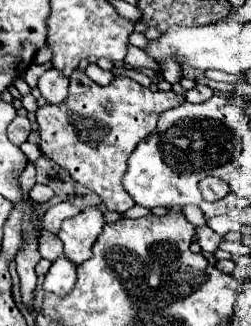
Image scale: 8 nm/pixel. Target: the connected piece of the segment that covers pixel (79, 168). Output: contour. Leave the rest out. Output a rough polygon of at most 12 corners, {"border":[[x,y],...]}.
{"border":[[80,65],[64,105],[36,111],[46,157],[100,195],[122,187],[136,145],[184,99]]}

